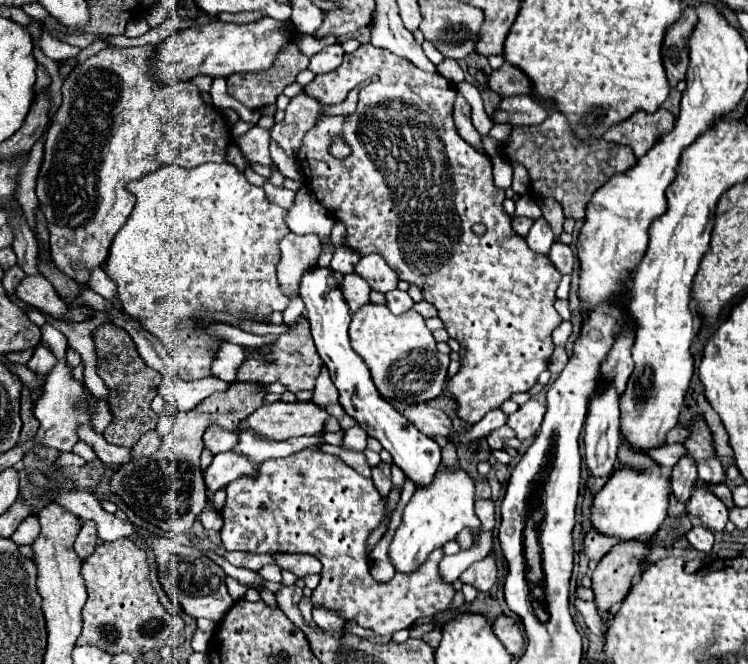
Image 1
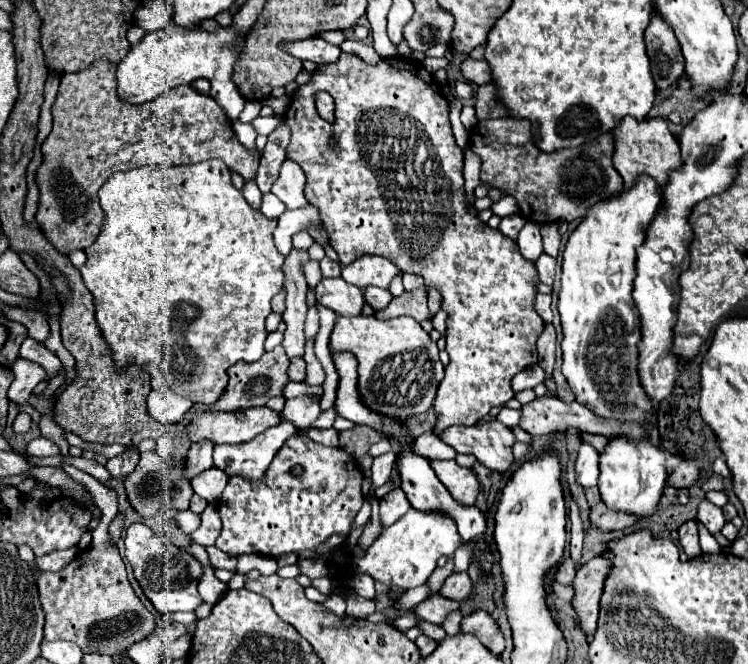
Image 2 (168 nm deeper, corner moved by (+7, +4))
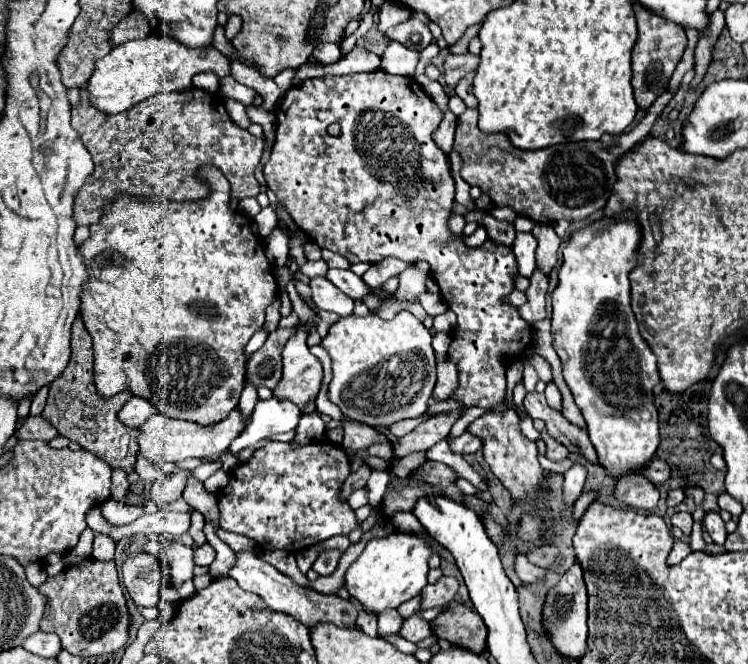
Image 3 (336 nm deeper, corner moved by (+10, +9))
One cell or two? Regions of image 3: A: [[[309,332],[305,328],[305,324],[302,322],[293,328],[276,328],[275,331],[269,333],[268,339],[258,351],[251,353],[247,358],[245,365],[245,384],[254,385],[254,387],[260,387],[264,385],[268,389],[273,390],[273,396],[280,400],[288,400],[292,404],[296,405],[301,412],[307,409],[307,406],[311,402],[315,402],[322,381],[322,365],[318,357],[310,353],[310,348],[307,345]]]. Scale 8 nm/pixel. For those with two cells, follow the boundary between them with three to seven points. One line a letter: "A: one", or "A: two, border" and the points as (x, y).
A: two, border (294, 329), (283, 344), (280, 353), (282, 363), (281, 376), (278, 384), (272, 389)

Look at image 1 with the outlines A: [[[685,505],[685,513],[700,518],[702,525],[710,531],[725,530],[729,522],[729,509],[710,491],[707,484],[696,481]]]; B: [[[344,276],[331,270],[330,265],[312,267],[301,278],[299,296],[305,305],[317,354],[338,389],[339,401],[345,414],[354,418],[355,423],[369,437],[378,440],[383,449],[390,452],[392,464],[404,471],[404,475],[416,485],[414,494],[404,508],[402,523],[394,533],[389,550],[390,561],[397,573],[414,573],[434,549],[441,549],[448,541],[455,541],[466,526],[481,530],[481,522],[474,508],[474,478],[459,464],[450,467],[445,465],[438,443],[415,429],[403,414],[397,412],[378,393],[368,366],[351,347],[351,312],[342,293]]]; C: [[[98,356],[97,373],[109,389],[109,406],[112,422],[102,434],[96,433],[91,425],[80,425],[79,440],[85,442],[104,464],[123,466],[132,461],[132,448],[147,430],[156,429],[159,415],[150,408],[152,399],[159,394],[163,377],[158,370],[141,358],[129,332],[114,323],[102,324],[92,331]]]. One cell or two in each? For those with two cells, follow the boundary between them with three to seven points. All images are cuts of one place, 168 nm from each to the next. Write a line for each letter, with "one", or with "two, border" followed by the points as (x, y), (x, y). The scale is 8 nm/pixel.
A: one
B: two, border (441, 459), (431, 479), (425, 484), (416, 485)
C: two, border (103, 435), (111, 443), (125, 445), (131, 449)

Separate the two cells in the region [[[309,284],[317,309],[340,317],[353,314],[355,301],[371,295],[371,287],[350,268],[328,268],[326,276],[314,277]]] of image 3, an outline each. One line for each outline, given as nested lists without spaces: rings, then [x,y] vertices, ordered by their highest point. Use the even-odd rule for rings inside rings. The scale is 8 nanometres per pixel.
[[[328,268],[325,277],[354,301],[371,295],[371,287],[364,282],[362,277],[353,273],[350,268]]]
[[[314,277],[310,279],[309,284],[312,291],[311,298],[316,303],[317,309],[332,311],[340,317],[353,314],[355,301],[338,289],[327,277]]]

